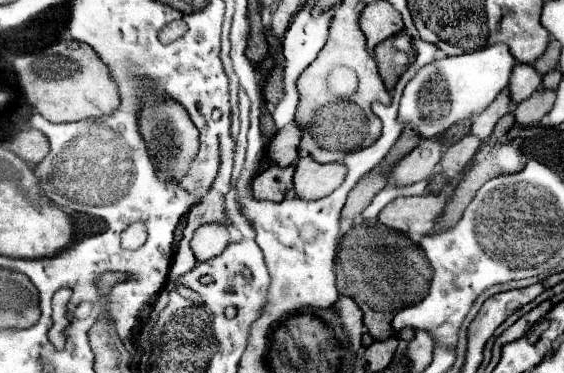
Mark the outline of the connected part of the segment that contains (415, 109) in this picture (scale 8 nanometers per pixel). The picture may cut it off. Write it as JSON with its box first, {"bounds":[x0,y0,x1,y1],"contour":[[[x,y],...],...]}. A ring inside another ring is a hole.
{"bounds":[399,44,515,140],"contour":[[[493,44],[477,52],[441,58],[423,66],[405,86],[399,104],[399,122],[417,130],[425,140],[443,134],[447,128],[473,118],[485,110],[501,90],[507,88],[515,58],[505,44]]]}

